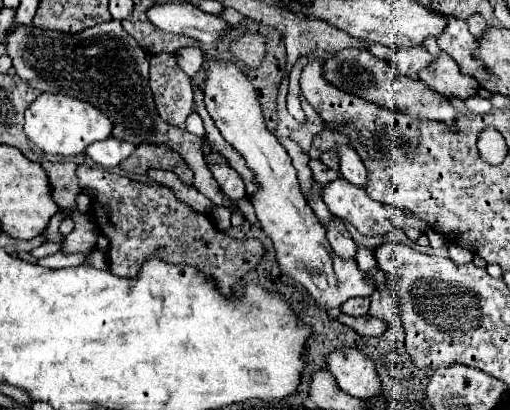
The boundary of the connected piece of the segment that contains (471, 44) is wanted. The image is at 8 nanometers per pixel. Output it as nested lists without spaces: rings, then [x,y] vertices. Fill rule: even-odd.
[[[447,17],[447,29],[437,39],[437,43],[449,57],[453,57],[453,61],[457,61],[459,69],[465,75],[477,79],[479,83],[489,79],[489,75],[485,73],[485,65],[477,61],[477,39],[469,33],[465,21]]]

